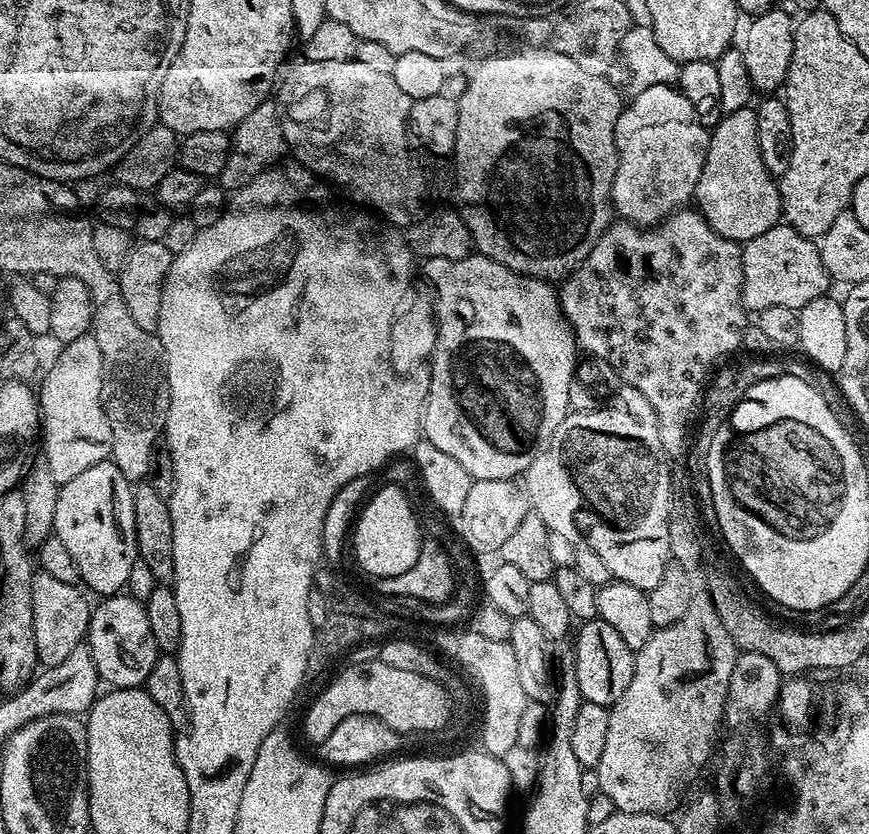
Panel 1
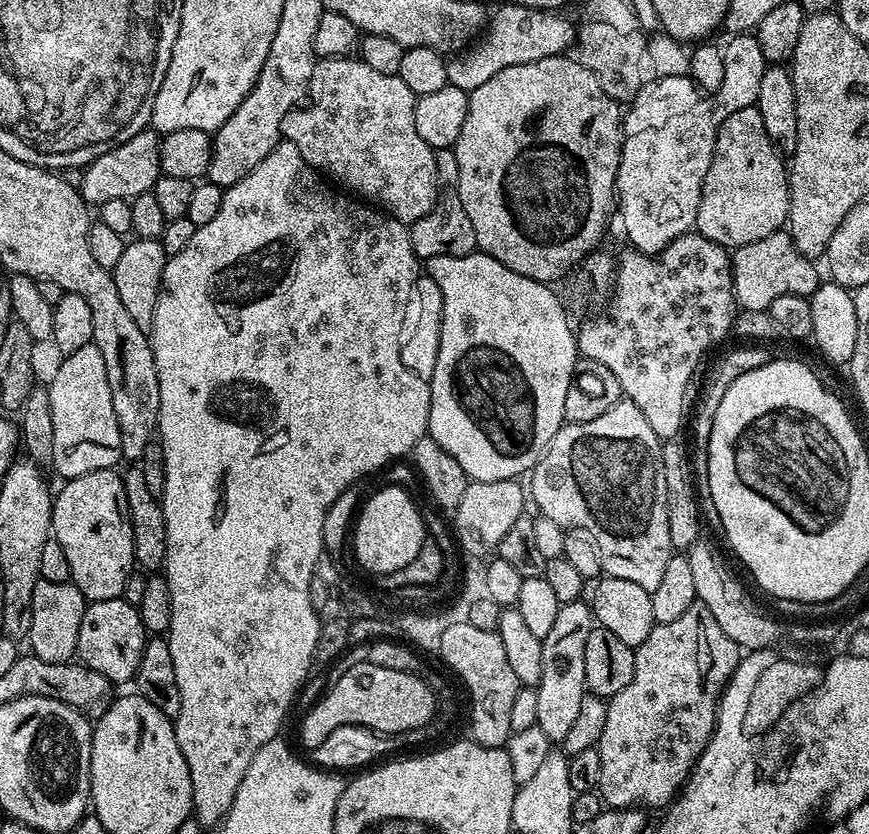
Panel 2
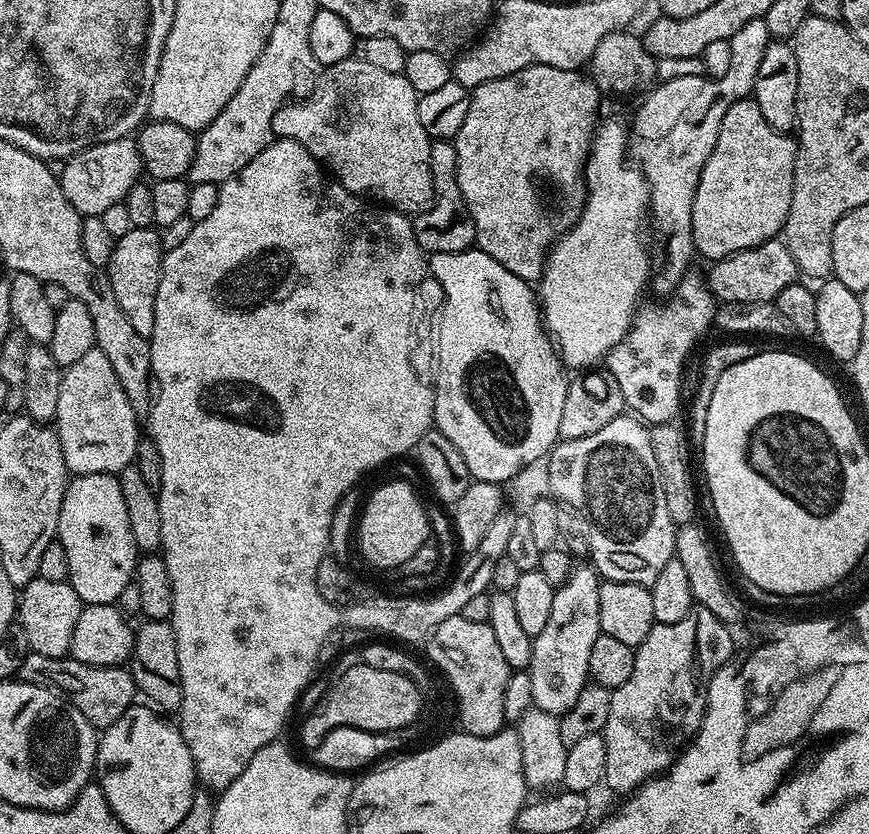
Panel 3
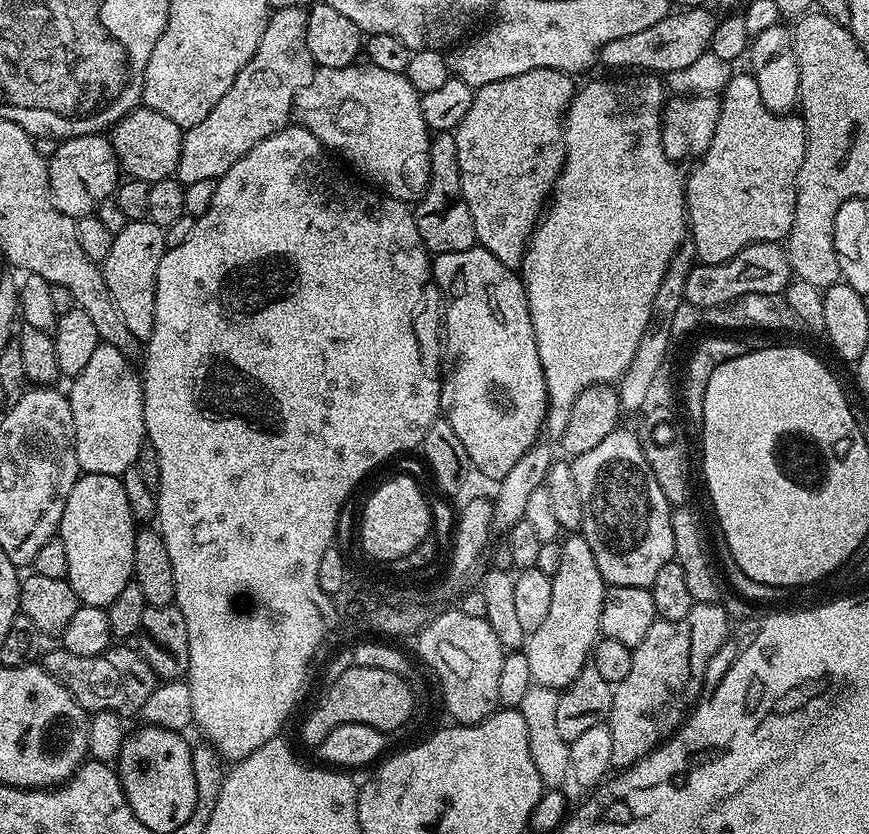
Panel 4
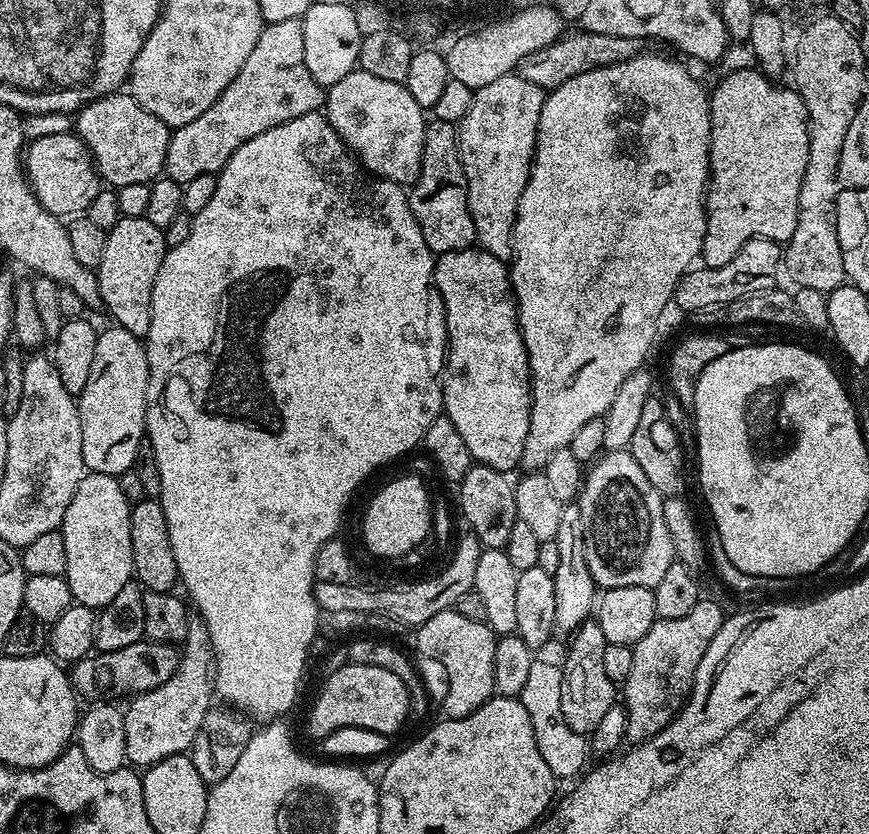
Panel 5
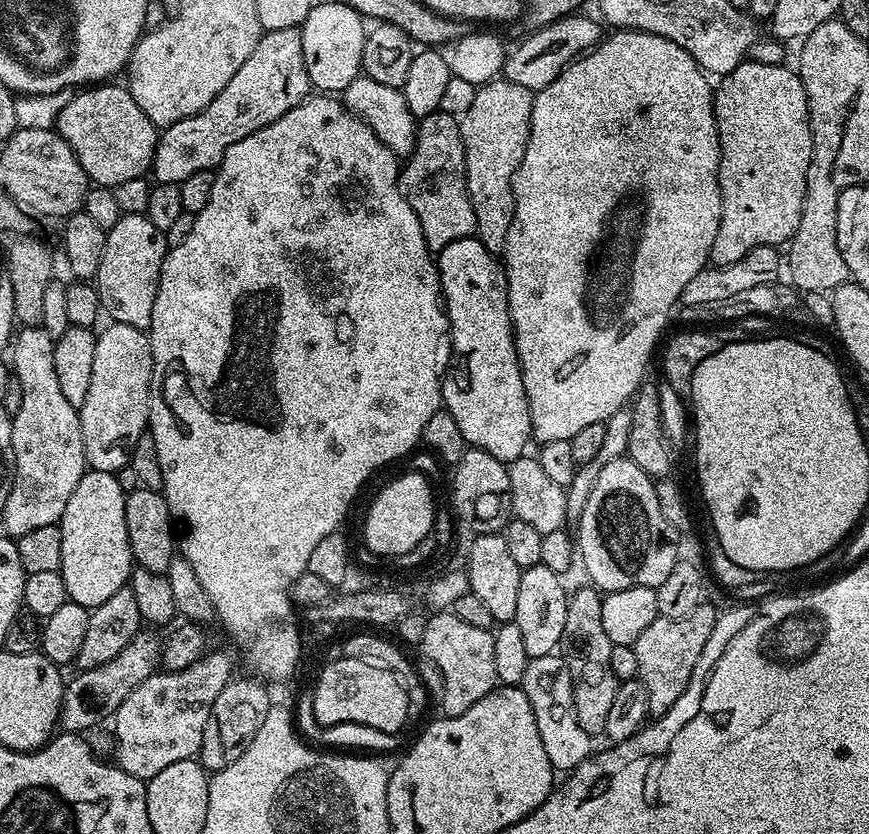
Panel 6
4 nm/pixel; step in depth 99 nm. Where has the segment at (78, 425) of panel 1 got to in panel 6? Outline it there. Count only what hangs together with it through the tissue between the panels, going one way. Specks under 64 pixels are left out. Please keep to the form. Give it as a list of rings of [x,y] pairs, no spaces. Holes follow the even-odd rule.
[[[117,324],[99,329],[94,346],[94,374],[90,391],[78,410],[87,467],[94,472],[117,473],[129,467],[134,442],[148,426],[148,399],[152,385],[152,347],[145,329]]]

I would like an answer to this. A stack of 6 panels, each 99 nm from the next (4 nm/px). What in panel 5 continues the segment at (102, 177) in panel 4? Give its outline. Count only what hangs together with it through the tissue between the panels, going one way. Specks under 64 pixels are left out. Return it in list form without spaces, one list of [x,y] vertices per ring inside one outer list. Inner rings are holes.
[[[71,131],[31,141],[22,159],[33,194],[38,202],[42,202],[45,210],[55,216],[75,218],[87,213],[90,202],[94,202],[94,194],[98,194],[102,187],[100,173],[96,170],[96,163],[92,161],[87,146]]]

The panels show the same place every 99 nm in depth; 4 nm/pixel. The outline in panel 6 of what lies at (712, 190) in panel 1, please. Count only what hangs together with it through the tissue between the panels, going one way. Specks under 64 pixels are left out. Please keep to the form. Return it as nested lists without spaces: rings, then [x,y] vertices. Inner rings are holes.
[[[745,59],[744,63],[738,65],[735,70],[723,77],[719,84],[714,92],[714,107],[716,110],[716,129],[720,139],[719,174],[722,214],[720,215],[718,232],[712,243],[710,260],[713,265],[736,262],[738,258],[742,258],[749,250],[763,244],[780,246],[780,243],[783,245],[785,242],[791,241],[793,234],[798,230],[798,222],[802,218],[802,206],[804,205],[804,195],[806,194],[806,178],[808,177],[810,158],[812,157],[812,124],[808,120],[808,99],[806,98],[806,90],[802,86],[800,77],[793,69],[791,72],[788,66],[784,64],[764,66],[762,62],[757,60]]]

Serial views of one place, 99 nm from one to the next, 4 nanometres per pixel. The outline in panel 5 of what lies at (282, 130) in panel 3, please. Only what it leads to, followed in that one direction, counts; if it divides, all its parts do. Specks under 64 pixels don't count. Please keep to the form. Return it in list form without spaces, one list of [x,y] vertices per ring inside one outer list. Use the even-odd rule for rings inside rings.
[[[357,70],[330,85],[326,92],[326,108],[327,104],[326,115],[330,126],[334,126],[349,151],[371,175],[381,180],[393,180],[401,186],[410,186],[416,181],[422,166],[426,112],[418,106],[418,102],[414,102],[414,94],[410,94],[404,83],[390,82],[386,78]]]

